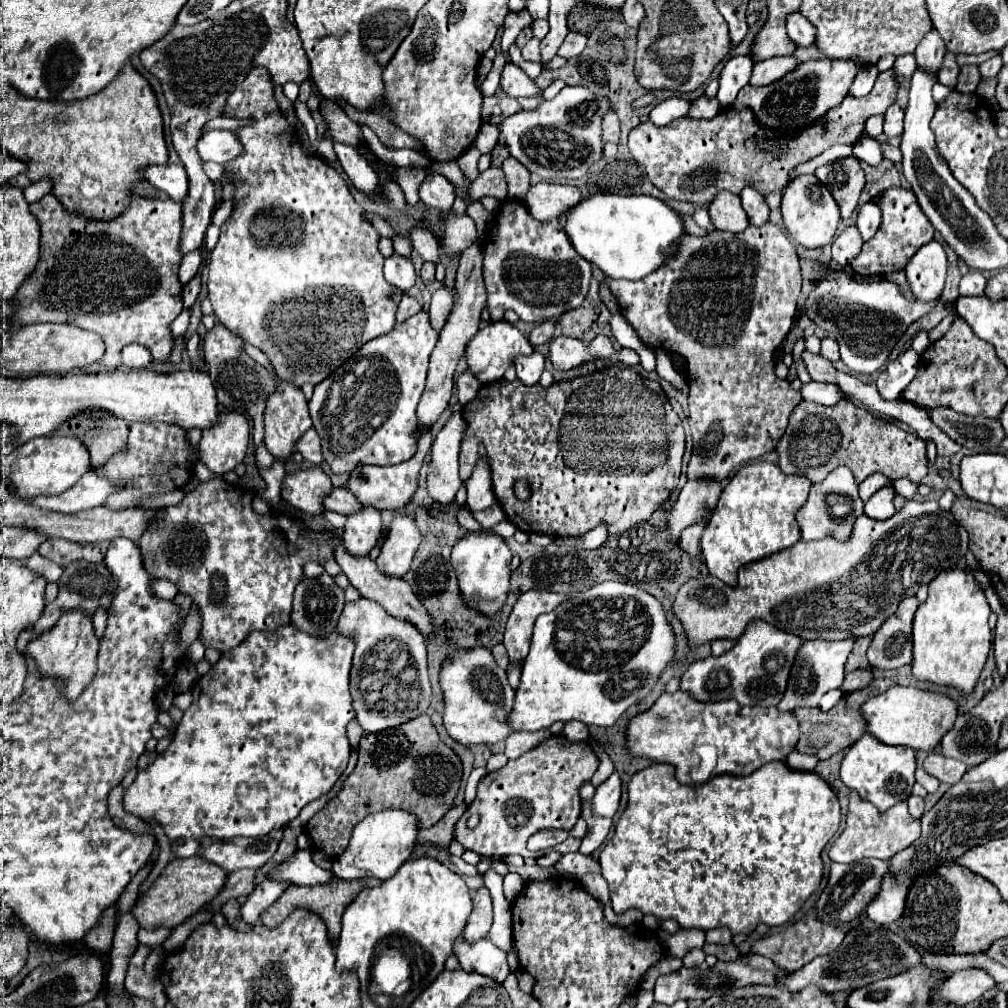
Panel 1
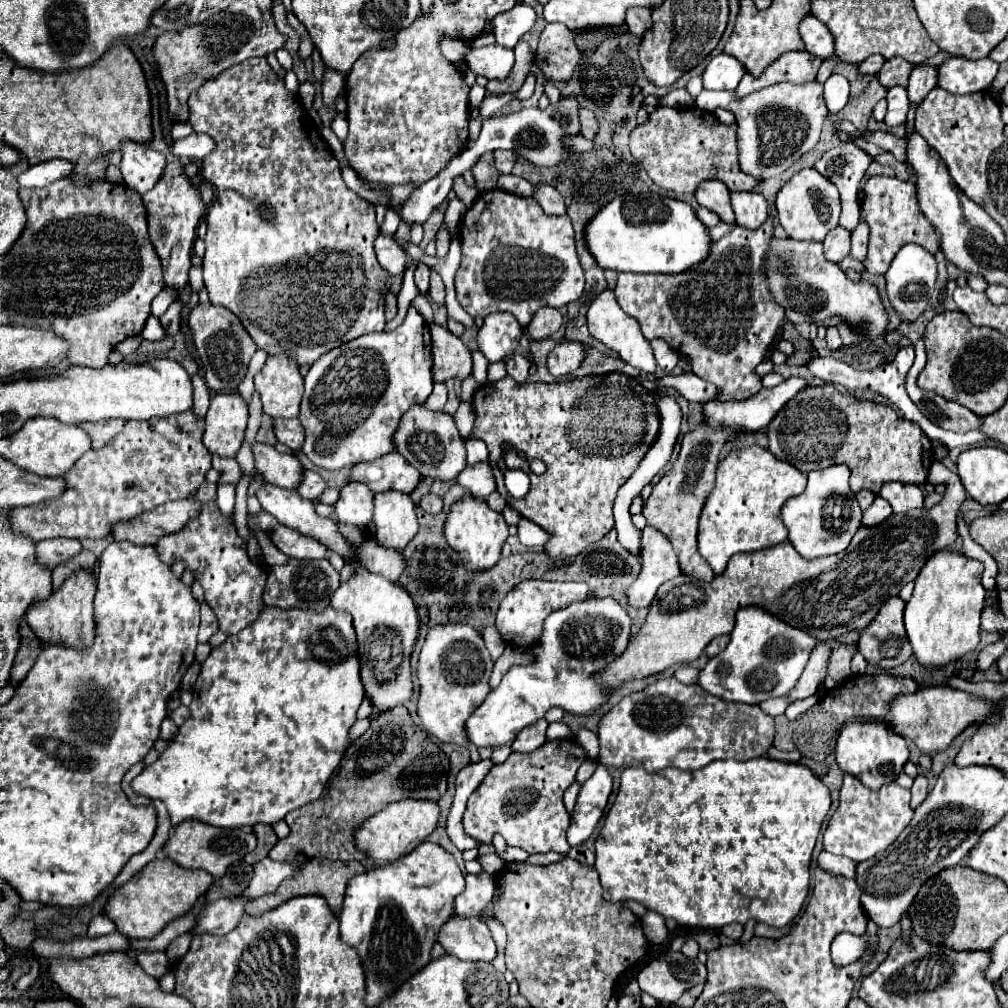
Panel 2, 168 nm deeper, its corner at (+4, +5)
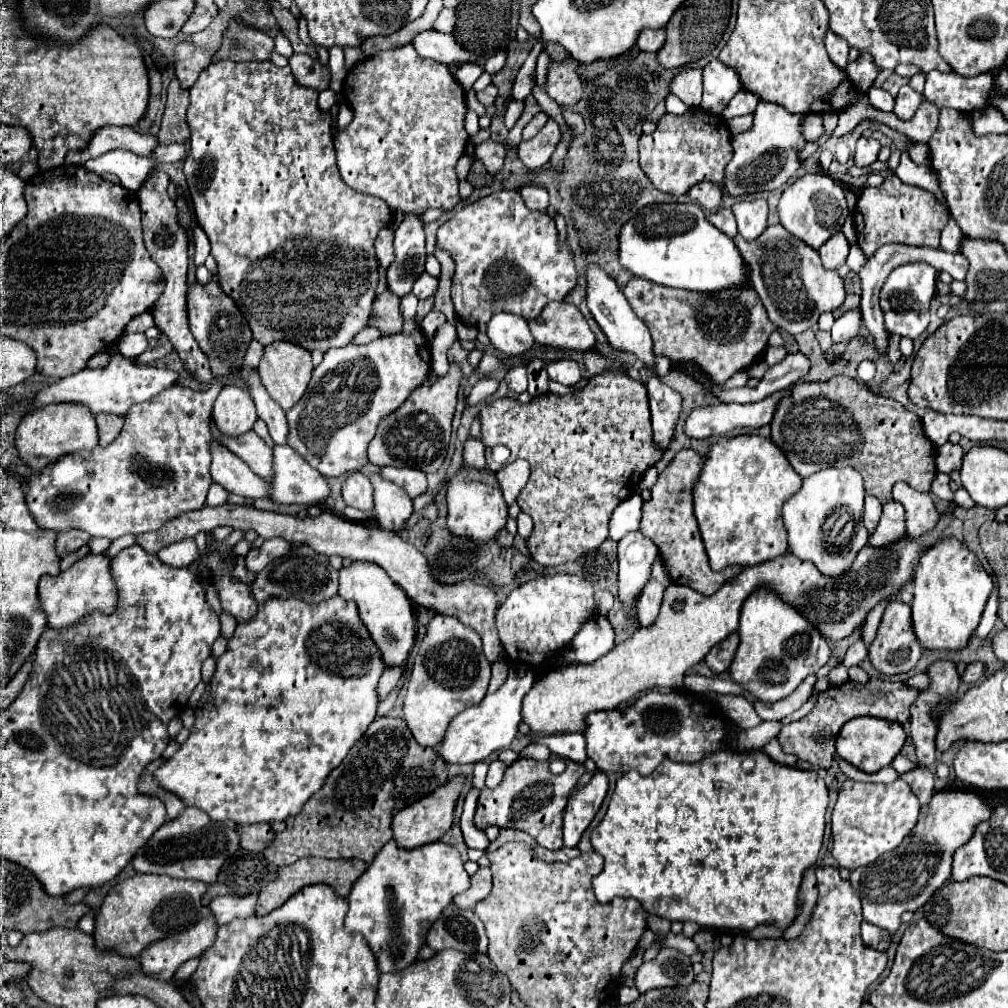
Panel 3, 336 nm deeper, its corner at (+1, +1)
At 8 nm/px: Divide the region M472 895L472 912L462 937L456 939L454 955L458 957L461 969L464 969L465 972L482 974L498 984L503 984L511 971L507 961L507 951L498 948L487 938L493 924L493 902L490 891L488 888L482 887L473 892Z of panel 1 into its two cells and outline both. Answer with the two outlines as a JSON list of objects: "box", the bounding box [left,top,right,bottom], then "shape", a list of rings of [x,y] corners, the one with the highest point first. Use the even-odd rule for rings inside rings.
[{"box":[462,887,493,945],"shape":[[[482,887],[472,893],[473,908],[462,937],[469,945],[487,938],[492,929],[493,902],[488,888]]]},{"box":[454,937,511,984],"shape":[[[464,937],[457,938],[454,955],[465,972],[482,974],[498,984],[503,984],[511,974],[507,951],[495,946],[488,938],[476,942],[476,945],[467,944]]]}]

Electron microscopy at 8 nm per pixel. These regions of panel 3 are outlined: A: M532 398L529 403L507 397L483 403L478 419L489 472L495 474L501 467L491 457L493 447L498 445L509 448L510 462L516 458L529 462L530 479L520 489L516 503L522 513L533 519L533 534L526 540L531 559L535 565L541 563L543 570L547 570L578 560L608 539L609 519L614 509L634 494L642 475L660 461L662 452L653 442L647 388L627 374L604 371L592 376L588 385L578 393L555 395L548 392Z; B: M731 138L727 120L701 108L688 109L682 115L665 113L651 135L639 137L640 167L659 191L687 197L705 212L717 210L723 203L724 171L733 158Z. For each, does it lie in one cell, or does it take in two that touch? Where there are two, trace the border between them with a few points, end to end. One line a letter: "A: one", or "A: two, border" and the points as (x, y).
A: one
B: two, border (721, 186), (710, 181), (697, 182), (685, 194), (686, 196)

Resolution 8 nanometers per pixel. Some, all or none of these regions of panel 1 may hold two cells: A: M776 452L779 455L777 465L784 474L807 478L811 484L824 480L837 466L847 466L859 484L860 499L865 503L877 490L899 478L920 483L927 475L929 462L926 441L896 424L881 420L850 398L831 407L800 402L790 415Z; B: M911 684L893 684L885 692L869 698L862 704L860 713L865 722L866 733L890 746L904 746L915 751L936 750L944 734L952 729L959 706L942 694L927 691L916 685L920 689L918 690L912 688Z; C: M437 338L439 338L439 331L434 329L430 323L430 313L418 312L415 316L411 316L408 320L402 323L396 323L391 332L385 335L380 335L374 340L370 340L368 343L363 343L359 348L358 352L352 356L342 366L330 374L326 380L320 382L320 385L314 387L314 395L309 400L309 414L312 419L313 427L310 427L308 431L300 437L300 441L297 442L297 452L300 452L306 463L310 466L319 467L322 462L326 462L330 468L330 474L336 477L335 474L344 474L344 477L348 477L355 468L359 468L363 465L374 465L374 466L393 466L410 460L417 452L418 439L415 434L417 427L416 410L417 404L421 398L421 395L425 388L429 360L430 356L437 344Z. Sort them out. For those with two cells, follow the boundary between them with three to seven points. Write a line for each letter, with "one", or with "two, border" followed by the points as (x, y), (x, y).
A: two, border (890, 481), (883, 473), (875, 472), (870, 473), (859, 485)
B: one
C: two, border (313, 426), (319, 436), (321, 453), (325, 461)

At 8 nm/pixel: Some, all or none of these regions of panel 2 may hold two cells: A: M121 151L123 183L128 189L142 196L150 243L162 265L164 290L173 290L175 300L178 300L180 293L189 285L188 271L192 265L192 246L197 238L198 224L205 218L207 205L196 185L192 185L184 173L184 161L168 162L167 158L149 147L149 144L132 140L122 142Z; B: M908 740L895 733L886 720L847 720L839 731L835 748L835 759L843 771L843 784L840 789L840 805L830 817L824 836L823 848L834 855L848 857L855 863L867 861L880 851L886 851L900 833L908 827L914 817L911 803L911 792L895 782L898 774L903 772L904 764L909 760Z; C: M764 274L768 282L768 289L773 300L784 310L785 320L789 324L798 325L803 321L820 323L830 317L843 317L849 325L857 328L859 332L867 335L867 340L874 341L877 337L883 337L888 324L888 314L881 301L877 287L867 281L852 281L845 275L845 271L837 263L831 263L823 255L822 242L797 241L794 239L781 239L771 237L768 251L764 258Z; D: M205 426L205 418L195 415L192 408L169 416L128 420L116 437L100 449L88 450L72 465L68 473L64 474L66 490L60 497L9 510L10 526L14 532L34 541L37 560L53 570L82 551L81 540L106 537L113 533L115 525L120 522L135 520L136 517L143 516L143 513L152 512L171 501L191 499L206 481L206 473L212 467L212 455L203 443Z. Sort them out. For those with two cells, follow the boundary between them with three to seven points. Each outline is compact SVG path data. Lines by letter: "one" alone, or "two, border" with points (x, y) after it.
A: two, border (168, 162), (153, 186), (141, 195)
B: two, border (843, 772), (853, 774), (869, 788), (877, 788), (886, 782), (894, 781)
C: one
D: two, border (80, 540), (78, 538), (56, 536), (43, 538), (35, 543)

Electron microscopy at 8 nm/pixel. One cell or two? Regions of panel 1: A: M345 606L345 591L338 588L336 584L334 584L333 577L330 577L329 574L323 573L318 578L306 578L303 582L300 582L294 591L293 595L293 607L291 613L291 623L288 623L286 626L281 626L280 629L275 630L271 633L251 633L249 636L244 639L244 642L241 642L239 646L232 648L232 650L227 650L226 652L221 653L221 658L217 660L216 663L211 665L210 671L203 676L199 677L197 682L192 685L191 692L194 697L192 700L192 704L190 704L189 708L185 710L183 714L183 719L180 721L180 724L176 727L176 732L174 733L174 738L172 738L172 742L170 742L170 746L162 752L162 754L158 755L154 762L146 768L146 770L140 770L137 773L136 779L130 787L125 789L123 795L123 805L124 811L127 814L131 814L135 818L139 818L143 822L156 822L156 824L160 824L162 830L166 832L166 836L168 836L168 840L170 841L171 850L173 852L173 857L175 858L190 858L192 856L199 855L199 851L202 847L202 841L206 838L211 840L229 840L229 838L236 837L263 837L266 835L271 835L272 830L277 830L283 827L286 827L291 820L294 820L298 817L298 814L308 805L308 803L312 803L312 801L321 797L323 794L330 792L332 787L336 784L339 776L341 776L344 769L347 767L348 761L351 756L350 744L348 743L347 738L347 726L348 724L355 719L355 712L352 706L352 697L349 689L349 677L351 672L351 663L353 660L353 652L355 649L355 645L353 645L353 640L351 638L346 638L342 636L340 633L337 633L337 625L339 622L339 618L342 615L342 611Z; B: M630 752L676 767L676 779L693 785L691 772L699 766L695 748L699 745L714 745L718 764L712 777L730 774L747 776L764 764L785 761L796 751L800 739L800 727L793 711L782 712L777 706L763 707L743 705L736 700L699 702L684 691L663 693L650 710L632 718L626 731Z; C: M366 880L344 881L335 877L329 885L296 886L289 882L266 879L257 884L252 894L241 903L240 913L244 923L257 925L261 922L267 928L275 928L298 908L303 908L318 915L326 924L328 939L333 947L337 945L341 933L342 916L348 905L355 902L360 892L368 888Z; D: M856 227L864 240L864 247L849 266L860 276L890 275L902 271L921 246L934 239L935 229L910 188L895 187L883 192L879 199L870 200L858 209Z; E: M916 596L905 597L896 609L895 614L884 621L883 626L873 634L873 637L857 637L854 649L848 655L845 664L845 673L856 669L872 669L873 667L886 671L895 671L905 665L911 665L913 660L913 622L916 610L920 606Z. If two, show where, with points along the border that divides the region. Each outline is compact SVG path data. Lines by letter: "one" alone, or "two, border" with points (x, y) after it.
A: two, border (291, 622), (296, 629), (314, 636), (326, 637), (336, 631)
B: one
C: two, border (290, 886), (259, 916), (258, 919), (260, 921)
D: two, border (876, 200), (881, 214), (879, 228), (872, 237), (864, 241)
E: two, border (871, 637), (866, 650), (866, 657), (873, 666)

